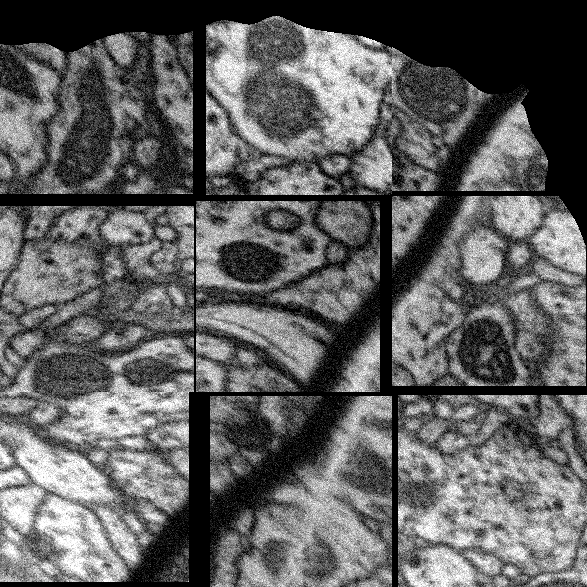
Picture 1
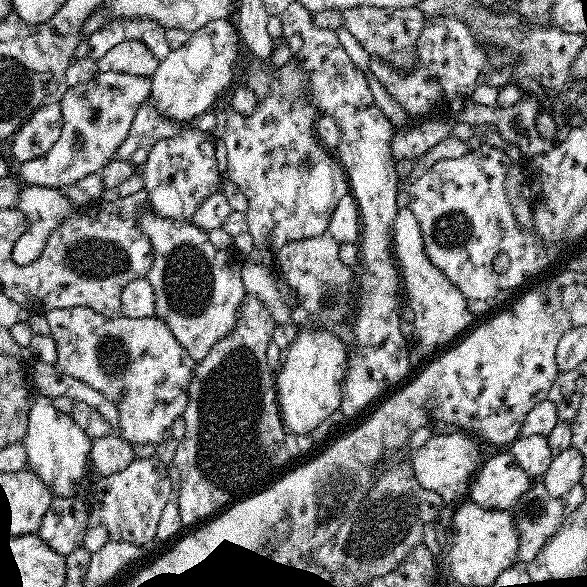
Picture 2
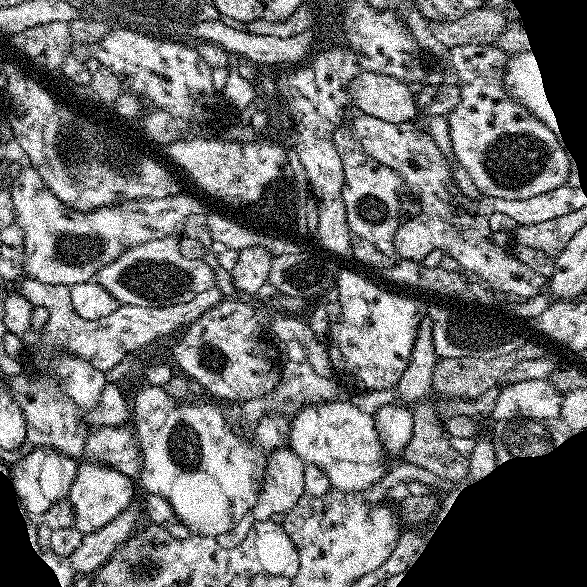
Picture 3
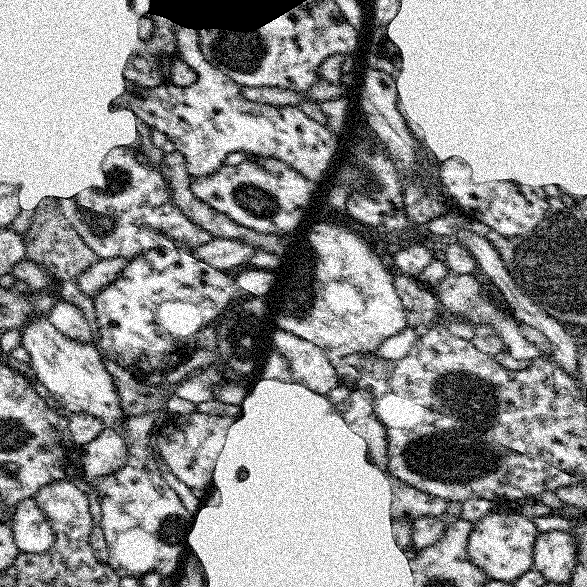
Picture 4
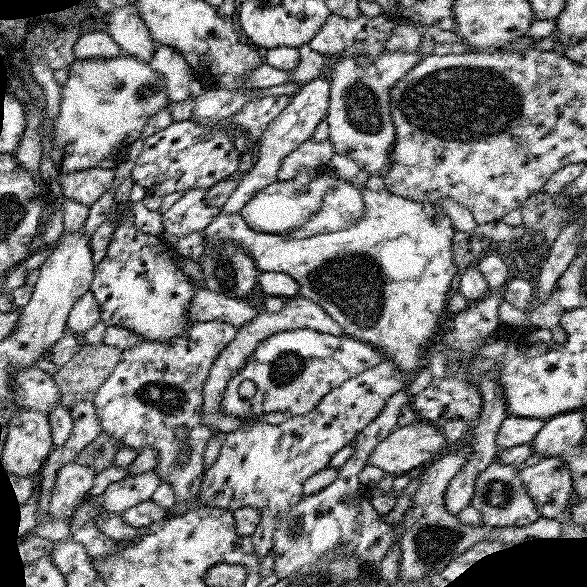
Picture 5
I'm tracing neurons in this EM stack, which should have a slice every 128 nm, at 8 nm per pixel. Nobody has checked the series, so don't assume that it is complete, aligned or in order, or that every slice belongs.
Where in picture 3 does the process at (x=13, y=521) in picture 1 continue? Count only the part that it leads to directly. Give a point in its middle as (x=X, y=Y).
(x=285, y=479)

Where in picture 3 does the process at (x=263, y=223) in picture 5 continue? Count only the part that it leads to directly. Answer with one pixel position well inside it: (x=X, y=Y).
(x=254, y=265)

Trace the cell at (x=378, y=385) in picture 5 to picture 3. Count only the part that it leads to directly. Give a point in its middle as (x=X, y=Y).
(x=460, y=227)

